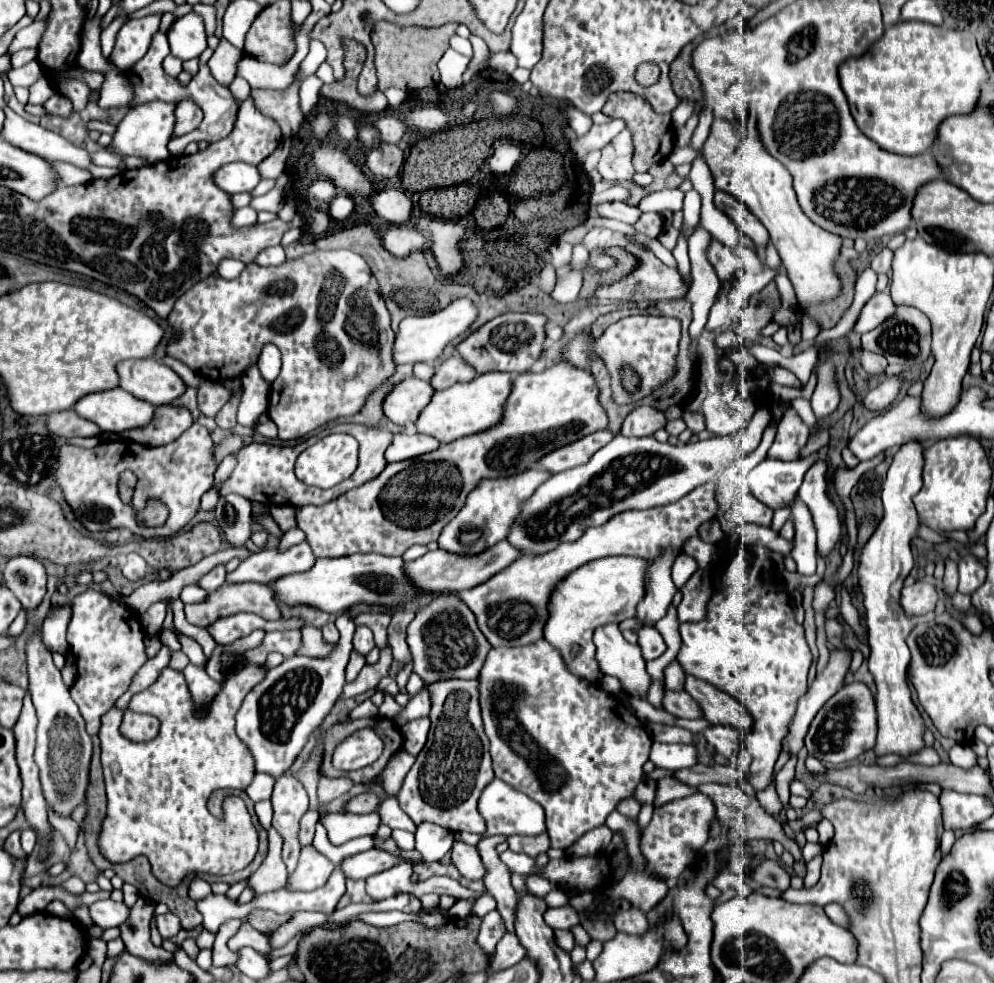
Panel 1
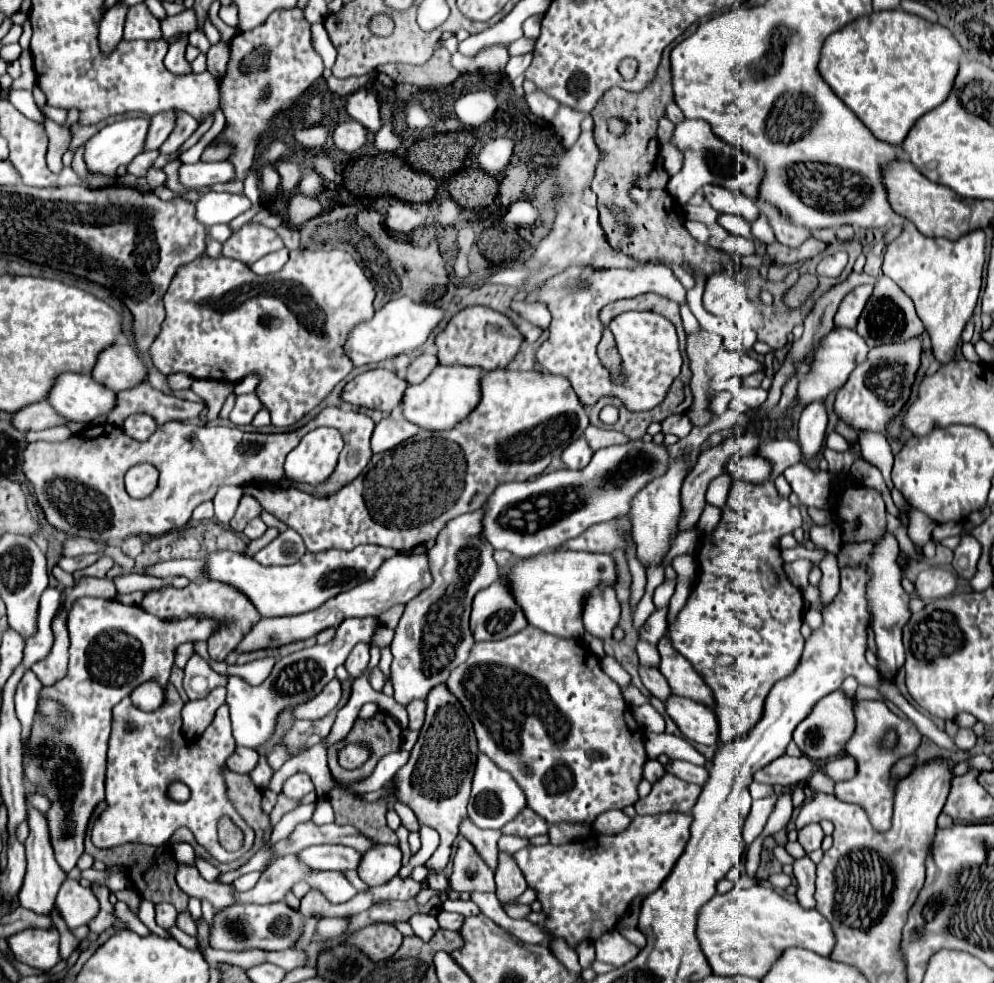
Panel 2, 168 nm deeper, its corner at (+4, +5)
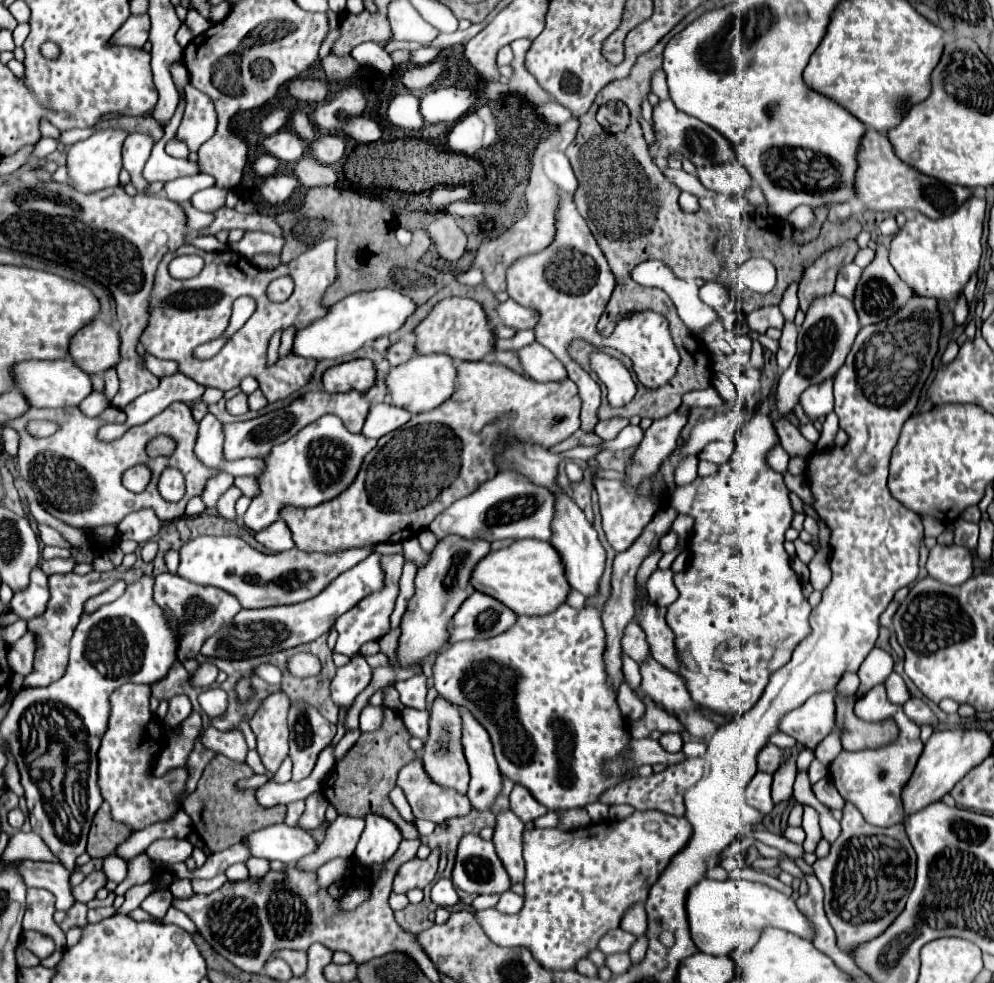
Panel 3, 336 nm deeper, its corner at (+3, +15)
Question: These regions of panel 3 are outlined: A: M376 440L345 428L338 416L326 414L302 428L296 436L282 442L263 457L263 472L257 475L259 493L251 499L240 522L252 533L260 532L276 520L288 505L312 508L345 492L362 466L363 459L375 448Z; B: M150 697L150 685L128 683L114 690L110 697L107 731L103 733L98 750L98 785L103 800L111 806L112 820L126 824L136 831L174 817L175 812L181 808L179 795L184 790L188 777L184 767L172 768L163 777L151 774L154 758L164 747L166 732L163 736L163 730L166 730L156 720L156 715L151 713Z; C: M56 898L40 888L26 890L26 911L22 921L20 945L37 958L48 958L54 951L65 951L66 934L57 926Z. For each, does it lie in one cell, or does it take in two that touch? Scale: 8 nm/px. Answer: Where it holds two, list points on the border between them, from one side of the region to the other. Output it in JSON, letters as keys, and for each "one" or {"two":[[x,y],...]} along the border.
{"A":"one","B":"one","C":{"two":[[23,931],[29,929],[46,935],[54,943],[56,950]]}}

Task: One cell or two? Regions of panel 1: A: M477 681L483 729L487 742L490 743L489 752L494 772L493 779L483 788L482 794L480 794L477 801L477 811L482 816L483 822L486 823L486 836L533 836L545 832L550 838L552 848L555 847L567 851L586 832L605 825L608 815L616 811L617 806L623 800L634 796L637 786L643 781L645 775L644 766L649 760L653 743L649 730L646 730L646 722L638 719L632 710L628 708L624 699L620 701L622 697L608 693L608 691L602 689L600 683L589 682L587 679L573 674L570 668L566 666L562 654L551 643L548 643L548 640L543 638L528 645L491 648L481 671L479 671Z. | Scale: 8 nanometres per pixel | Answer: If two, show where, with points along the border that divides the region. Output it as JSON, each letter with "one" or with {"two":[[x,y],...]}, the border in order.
{"A":{"two":[[494,776],[504,779],[541,806],[545,832]]}}

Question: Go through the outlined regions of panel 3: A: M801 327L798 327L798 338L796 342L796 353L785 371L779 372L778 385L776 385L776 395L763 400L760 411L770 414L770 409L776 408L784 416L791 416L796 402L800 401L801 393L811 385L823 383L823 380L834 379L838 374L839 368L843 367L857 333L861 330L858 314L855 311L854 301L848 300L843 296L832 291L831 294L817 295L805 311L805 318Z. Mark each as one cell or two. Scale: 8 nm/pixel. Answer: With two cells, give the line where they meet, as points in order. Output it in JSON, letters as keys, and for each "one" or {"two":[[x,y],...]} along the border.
{"A":"one"}

